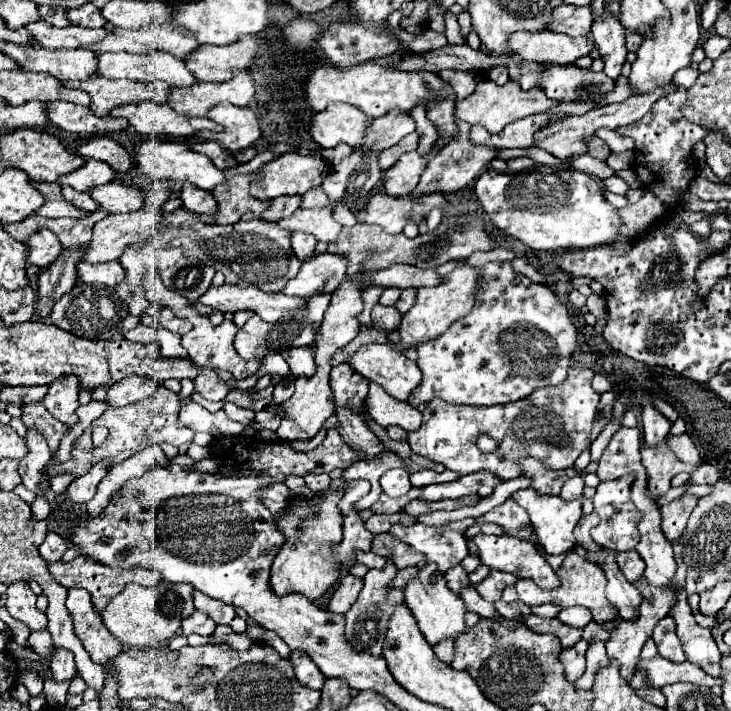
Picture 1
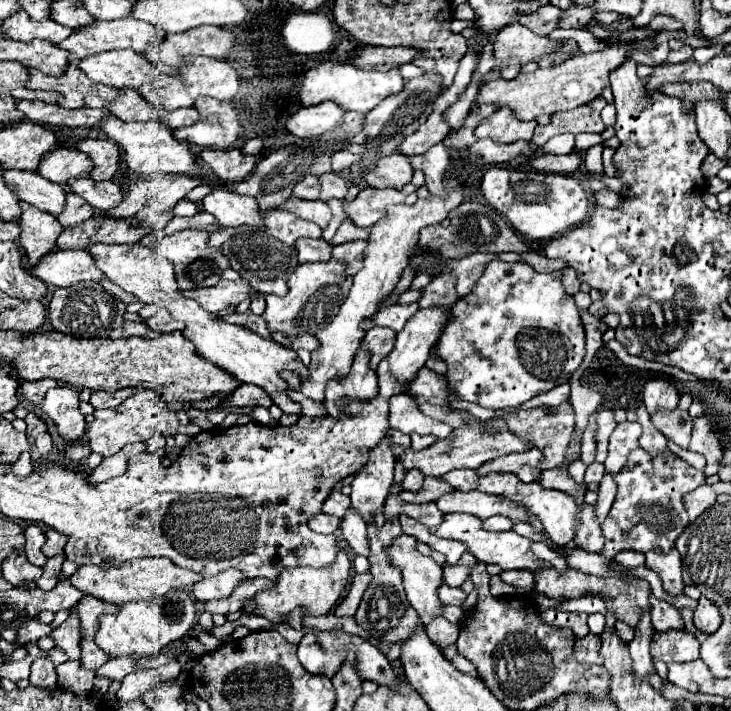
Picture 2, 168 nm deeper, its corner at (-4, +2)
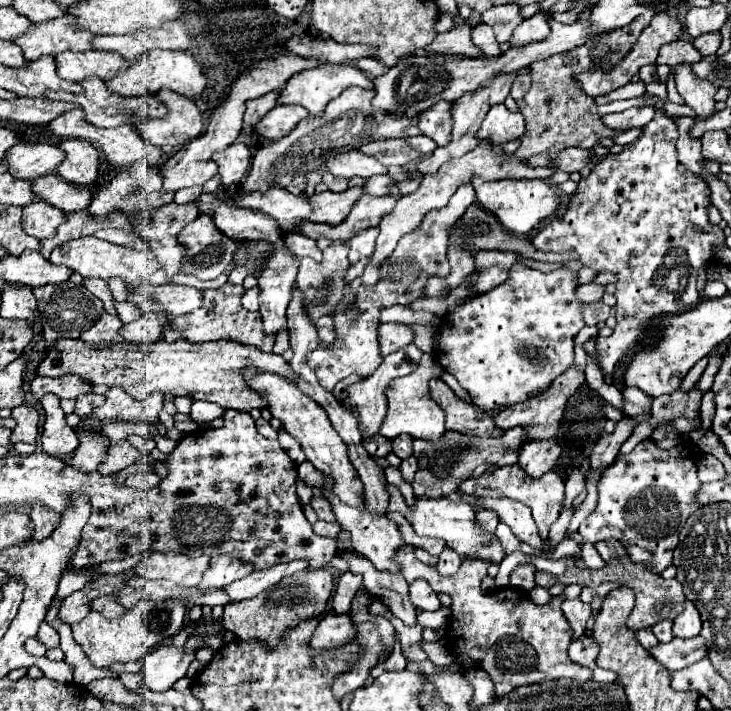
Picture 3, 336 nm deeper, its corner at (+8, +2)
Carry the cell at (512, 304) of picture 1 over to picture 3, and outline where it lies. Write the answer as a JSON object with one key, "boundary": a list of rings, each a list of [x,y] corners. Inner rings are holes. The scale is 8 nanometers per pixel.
{"boundary":[[[522,264],[512,266],[508,282],[466,300],[452,314],[442,318],[438,324],[438,362],[470,394],[472,404],[482,410],[512,406],[548,390],[554,378],[574,362],[574,338],[586,326],[582,320],[586,304],[576,298],[576,288],[578,270],[560,268],[554,272],[540,272]]]}

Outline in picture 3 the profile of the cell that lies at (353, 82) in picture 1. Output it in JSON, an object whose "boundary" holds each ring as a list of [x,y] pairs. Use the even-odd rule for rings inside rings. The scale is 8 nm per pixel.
{"boundary":[[[320,64],[316,68],[310,68],[310,70],[302,70],[302,72],[296,72],[284,86],[284,90],[280,92],[278,96],[278,104],[300,104],[308,110],[310,116],[322,116],[324,114],[324,108],[330,100],[338,98],[346,88],[350,86],[360,86],[360,88],[374,88],[372,82],[368,80],[368,76],[358,70],[356,66],[350,66],[350,64]]]}

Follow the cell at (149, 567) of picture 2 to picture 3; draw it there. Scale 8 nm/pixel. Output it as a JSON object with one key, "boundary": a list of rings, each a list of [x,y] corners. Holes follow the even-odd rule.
{"boundary":[[[152,552],[144,562],[134,566],[138,576],[150,580],[172,580],[180,586],[198,586],[202,574],[210,568],[208,556],[190,558],[184,554],[160,554]]]}

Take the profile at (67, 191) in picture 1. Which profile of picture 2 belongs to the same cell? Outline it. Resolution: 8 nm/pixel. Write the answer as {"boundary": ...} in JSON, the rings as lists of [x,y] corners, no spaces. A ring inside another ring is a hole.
{"boundary":[[[68,192],[68,196],[66,196],[66,208],[64,208],[64,212],[62,212],[60,216],[56,216],[56,218],[58,218],[58,222],[60,222],[64,228],[68,228],[68,226],[76,226],[76,224],[92,218],[94,212],[96,212],[96,210],[94,210],[88,202],[84,202],[84,198],[80,198],[80,196],[74,194],[74,192]]]}

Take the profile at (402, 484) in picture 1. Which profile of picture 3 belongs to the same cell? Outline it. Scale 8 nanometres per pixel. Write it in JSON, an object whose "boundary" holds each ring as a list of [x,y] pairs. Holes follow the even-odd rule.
{"boundary":[[[410,456],[410,458],[402,460],[402,466],[400,466],[400,470],[402,470],[402,476],[404,476],[408,482],[412,482],[412,478],[414,478],[414,474],[416,474],[416,470],[418,470],[416,458],[414,458],[414,456]]]}

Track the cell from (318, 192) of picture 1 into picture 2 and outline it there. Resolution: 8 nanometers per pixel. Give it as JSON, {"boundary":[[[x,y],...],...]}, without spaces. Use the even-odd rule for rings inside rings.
{"boundary":[[[332,172],[320,176],[320,186],[322,186],[322,190],[320,190],[320,200],[322,202],[328,202],[330,198],[340,198],[342,200],[348,192],[346,180],[338,174],[332,174]]]}

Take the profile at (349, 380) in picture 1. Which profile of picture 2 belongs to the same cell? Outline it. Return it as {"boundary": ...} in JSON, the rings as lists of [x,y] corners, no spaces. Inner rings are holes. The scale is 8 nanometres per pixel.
{"boundary":[[[374,326],[372,330],[366,332],[366,336],[362,338],[362,348],[368,348],[372,352],[370,356],[370,368],[376,370],[378,362],[392,350],[394,346],[394,340],[396,340],[396,334],[390,330],[390,328],[380,328],[380,326]]]}

